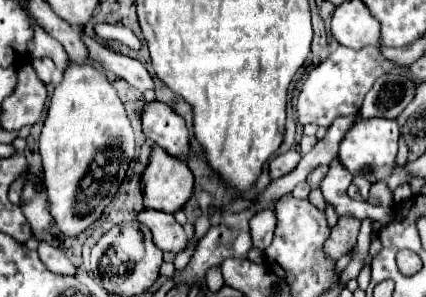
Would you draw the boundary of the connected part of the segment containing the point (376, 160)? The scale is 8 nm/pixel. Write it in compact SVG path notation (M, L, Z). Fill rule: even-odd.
M360 118L354 122L354 126L348 130L340 144L338 158L348 168L352 176L364 176L370 184L386 180L398 166L396 166L396 154L398 154L398 124L396 120L386 118Z

